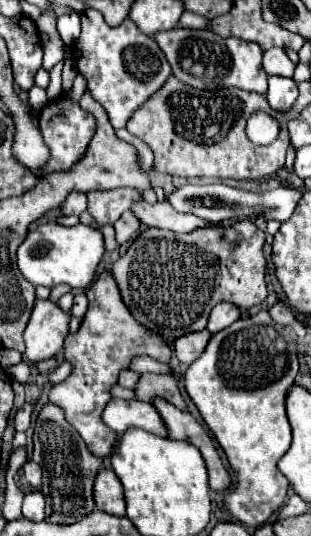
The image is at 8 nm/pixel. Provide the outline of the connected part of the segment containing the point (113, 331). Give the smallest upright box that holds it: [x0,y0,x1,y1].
[48,271,170,457]

